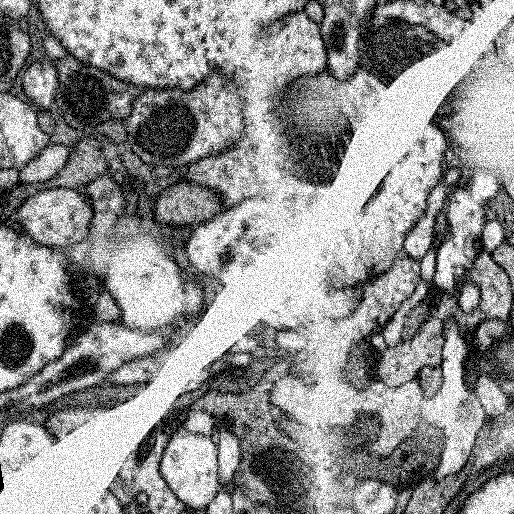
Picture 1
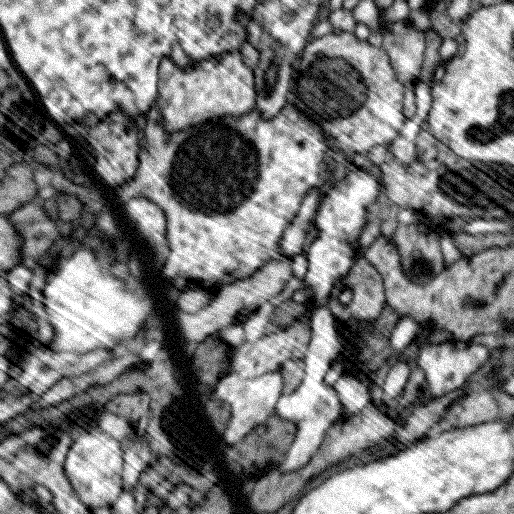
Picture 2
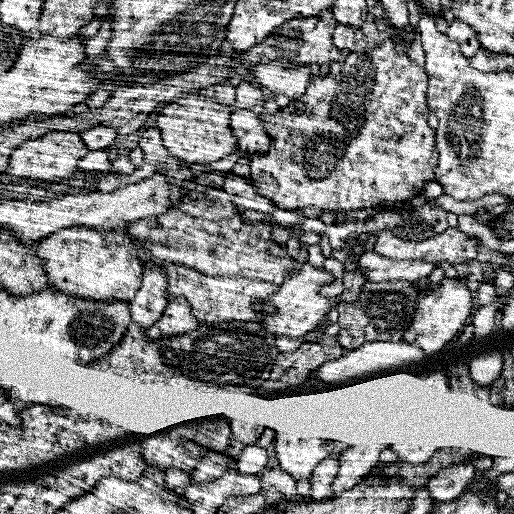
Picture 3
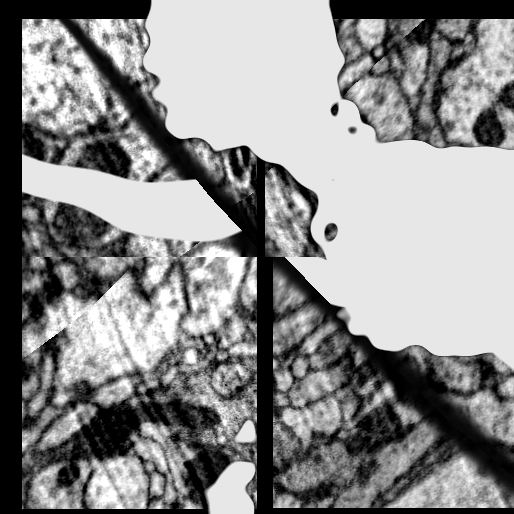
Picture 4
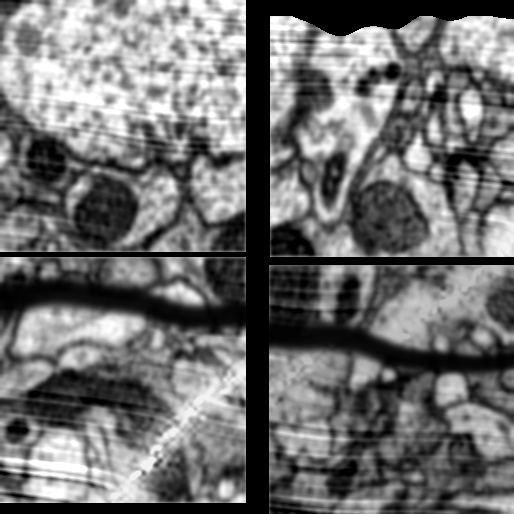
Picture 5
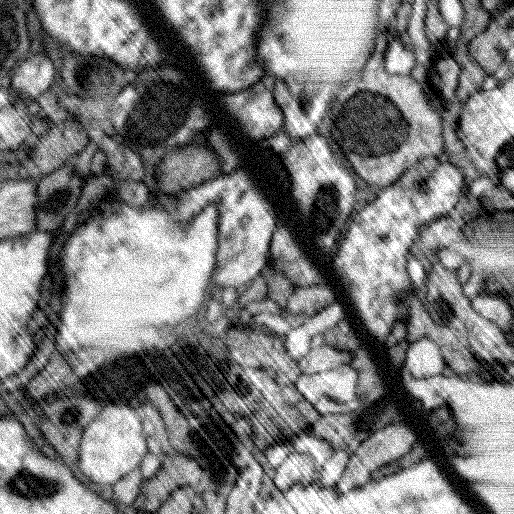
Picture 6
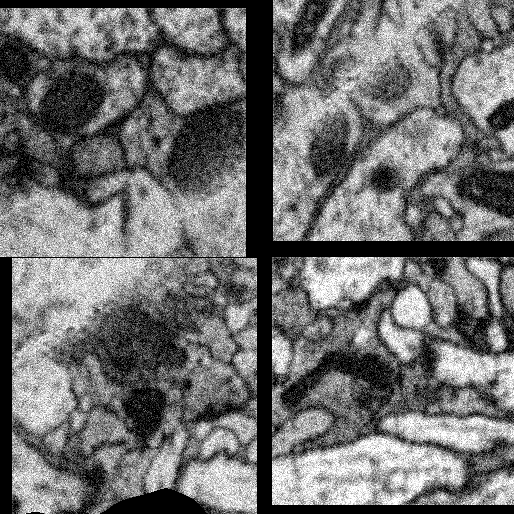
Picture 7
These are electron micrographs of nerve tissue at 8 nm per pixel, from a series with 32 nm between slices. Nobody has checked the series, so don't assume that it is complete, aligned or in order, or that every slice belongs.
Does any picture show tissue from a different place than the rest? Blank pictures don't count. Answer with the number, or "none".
3

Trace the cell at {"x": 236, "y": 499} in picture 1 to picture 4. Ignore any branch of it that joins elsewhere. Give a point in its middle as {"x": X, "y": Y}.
{"x": 172, "y": 496}

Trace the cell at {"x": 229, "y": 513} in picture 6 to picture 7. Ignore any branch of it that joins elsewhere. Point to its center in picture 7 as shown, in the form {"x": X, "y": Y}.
{"x": 160, "y": 479}

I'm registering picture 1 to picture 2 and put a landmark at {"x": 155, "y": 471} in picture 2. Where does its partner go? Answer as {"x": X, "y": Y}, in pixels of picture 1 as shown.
{"x": 253, "y": 513}

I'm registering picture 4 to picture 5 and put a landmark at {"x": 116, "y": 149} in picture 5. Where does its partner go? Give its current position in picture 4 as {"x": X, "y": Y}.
{"x": 95, "y": 114}

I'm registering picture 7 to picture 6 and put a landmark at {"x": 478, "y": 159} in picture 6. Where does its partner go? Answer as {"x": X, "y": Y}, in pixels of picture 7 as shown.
{"x": 474, "y": 118}

